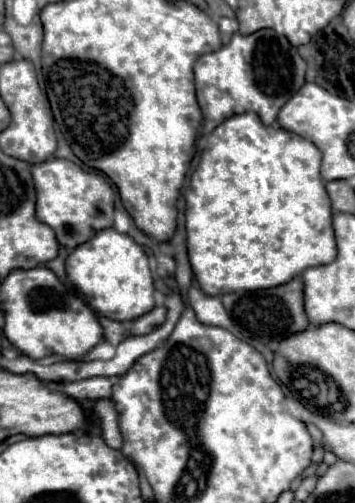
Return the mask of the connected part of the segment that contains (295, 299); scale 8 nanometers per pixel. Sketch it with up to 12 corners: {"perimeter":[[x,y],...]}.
{"perimeter":[[299,276],[225,294],[245,338],[279,342],[309,324]]}

